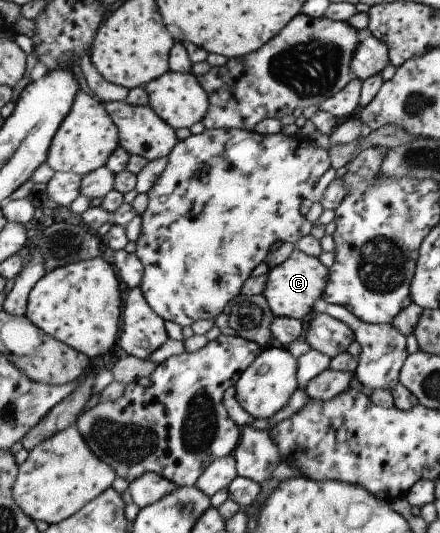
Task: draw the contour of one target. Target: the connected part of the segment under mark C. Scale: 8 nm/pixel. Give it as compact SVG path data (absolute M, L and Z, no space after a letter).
M296 245L292 255L282 265L272 268L268 275L269 280L263 294L275 317L301 320L312 313L316 301L323 297L326 291L328 268L322 263L321 258L308 255Z

